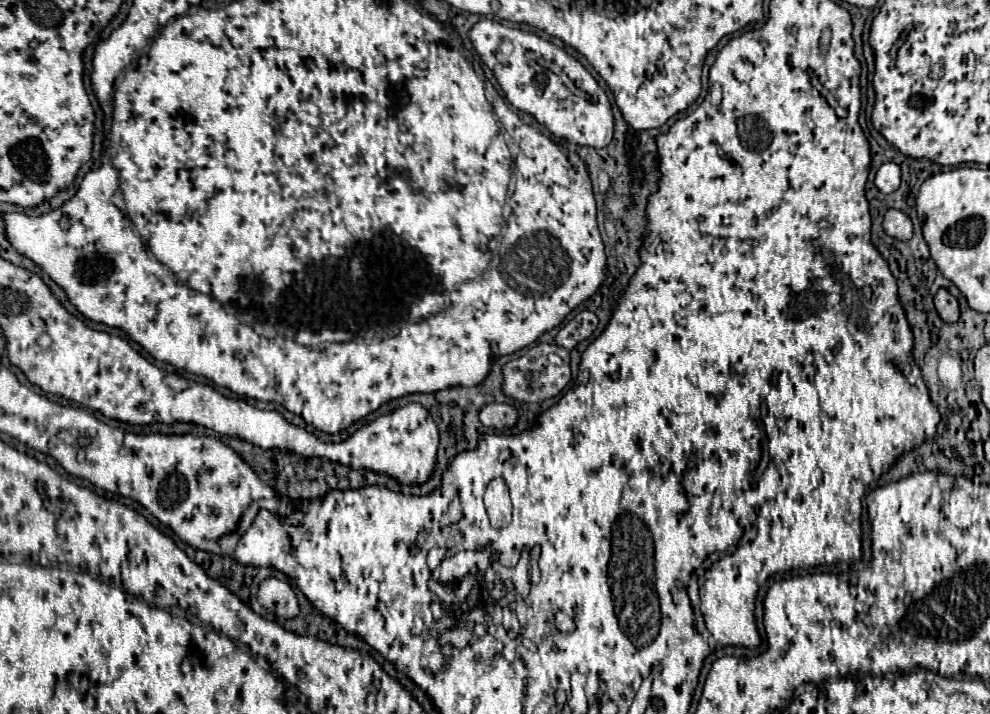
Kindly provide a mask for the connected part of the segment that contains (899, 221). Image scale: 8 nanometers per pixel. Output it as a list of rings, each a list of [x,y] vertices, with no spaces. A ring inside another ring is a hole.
[[[888,210],[884,216],[884,230],[888,236],[896,240],[910,240],[912,238],[912,220],[908,214],[900,210]]]

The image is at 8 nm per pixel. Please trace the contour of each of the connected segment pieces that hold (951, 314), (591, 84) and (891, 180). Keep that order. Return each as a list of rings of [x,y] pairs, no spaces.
[[[946,288],[938,290],[938,294],[934,296],[934,306],[936,306],[936,310],[944,322],[956,322],[960,318],[958,300]]]
[[[488,18],[478,20],[470,28],[468,38],[516,110],[530,114],[556,138],[564,138],[566,142],[596,150],[610,144],[614,132],[610,100],[576,58],[532,32],[508,28]]]
[[[894,162],[882,164],[880,170],[878,170],[878,174],[876,174],[874,184],[876,184],[878,190],[884,192],[884,194],[894,192],[894,190],[900,186],[900,166],[894,164]]]

